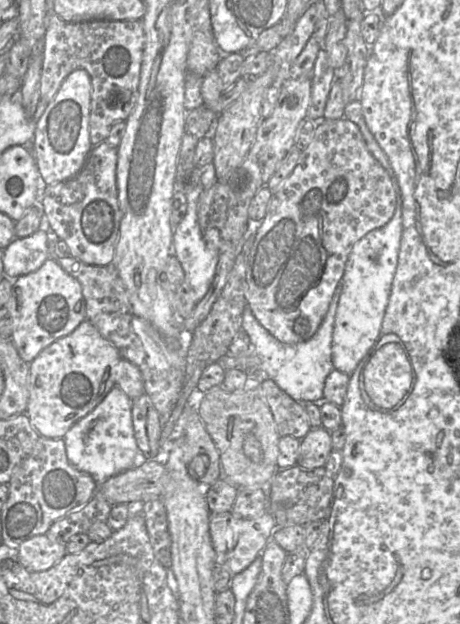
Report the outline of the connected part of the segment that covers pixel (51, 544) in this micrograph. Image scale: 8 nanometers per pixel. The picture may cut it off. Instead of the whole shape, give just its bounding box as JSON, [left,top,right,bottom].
[17,534,68,571]

